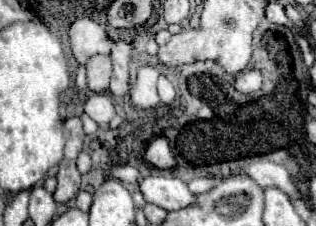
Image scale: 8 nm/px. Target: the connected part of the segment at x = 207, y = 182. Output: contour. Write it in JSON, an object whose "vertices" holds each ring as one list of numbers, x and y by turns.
{"vertices":[[215,176,195,178,195,180,189,182,189,190,191,190,193,194,205,194,205,192,209,192,209,188,215,188,219,182,221,182,221,178,215,178]]}

